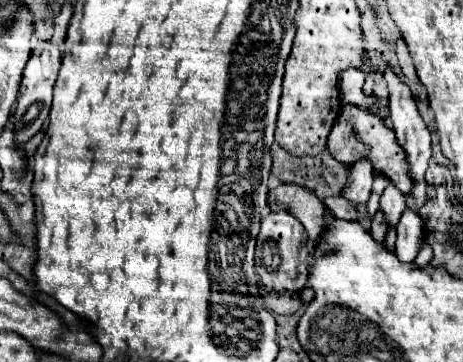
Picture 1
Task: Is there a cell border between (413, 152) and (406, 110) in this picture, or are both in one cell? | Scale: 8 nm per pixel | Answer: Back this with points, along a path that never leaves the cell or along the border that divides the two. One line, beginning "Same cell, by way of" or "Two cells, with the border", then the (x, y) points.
Same cell, by way of (410, 131)

